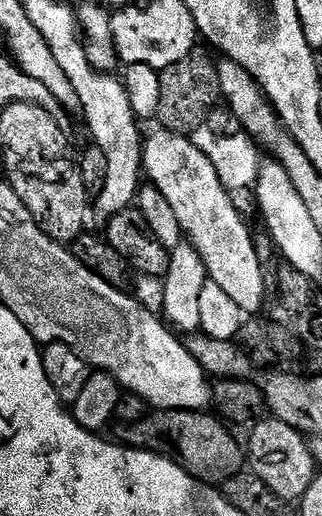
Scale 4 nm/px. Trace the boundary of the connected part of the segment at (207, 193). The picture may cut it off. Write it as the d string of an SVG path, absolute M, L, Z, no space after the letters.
M163 129L156 130L143 144L143 172L151 186L162 193L164 200L174 211L180 225L181 232L189 239L192 247L199 253L200 259L206 265L209 280L225 290L226 294L234 300L246 315L258 312L264 303L266 279L264 277L263 260L257 253L255 238L244 223L243 217L232 201L231 192L222 185L218 173L212 162L196 145L189 136L174 134Z

